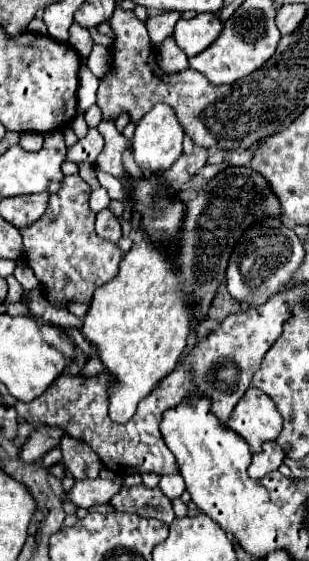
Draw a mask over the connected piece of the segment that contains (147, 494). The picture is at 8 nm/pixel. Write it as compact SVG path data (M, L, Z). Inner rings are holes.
M136 485L136 487L122 487L120 493L116 493L108 505L114 507L118 513L136 513L140 517L154 517L164 521L166 525L172 523L174 519L174 509L170 499L156 487L148 489L146 485Z

